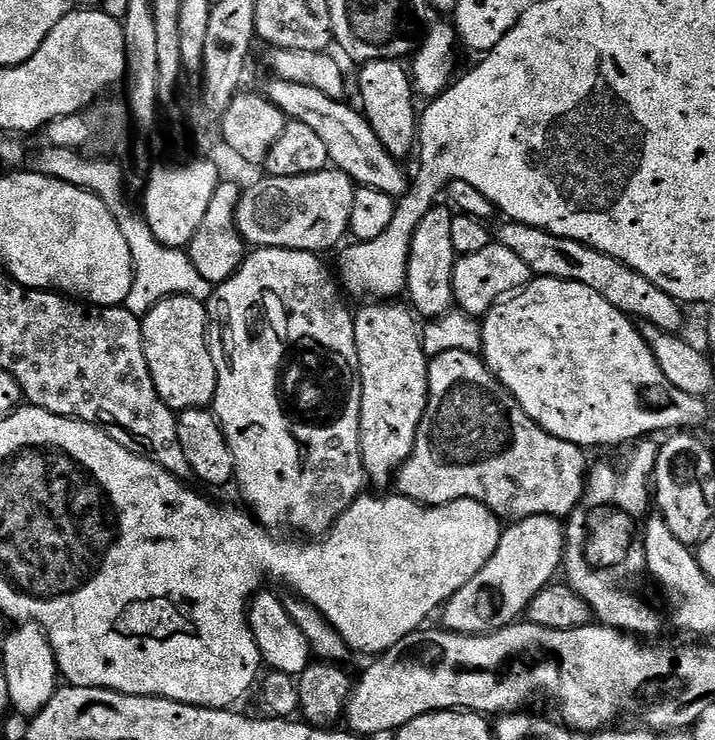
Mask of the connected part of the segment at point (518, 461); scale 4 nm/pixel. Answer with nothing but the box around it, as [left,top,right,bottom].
[394,350,590,522]

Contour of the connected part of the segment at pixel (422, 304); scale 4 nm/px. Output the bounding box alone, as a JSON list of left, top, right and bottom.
[406,206,458,318]

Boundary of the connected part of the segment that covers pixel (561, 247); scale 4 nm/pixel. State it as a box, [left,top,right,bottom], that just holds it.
[494,222,684,334]

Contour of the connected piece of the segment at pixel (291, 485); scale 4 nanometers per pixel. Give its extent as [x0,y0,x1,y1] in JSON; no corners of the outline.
[206,248,366,538]

